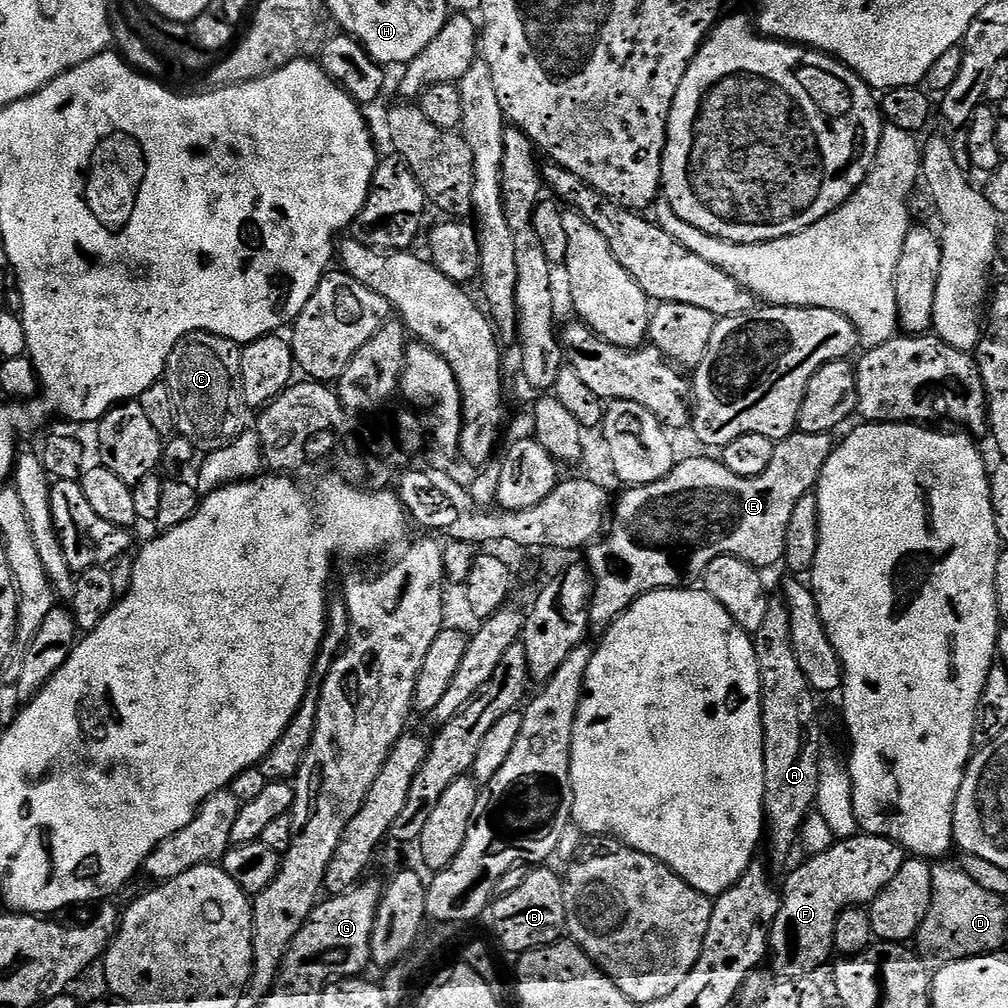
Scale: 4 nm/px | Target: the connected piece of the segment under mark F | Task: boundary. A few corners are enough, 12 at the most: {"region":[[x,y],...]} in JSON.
{"region":[[857,834],[787,873],[769,936],[780,978],[836,948],[840,913],[871,905],[906,853]]}

